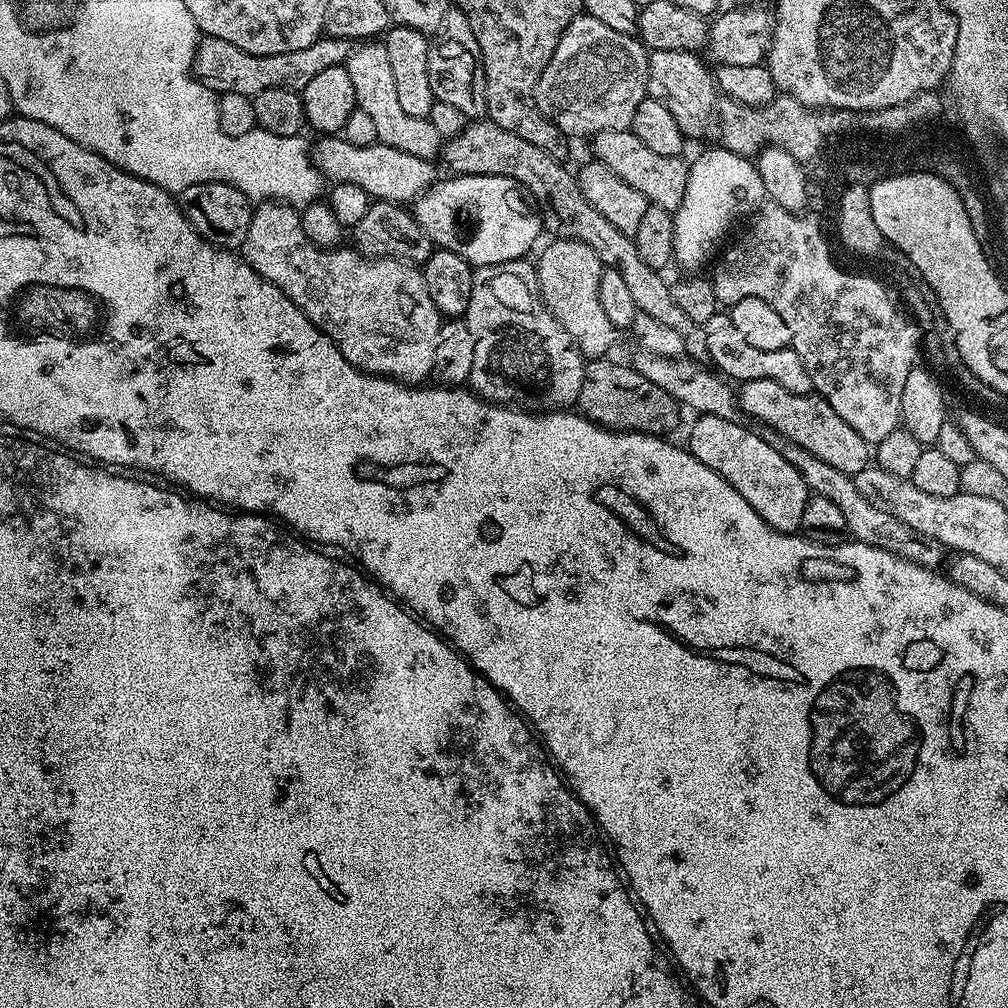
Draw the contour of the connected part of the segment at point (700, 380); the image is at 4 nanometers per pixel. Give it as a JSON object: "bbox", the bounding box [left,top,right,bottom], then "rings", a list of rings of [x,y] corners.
{"bbox":[630,350,742,421],"rings":[[[643,350],[637,353],[637,356],[630,360],[631,367],[635,368],[638,374],[650,378],[654,386],[662,386],[662,390],[666,390],[666,394],[670,394],[677,405],[685,404],[686,407],[693,408],[693,413],[705,416],[717,416],[734,421],[741,419],[742,411],[737,403],[737,393],[733,385],[723,375],[713,371],[711,367],[691,358],[658,356]]]}

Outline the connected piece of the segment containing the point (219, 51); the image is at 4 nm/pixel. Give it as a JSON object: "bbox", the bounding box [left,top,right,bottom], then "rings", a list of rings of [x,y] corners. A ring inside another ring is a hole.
{"bbox":[193,37,350,98],"rings":[[[203,37],[197,45],[193,75],[217,94],[240,93],[251,98],[267,88],[303,90],[314,74],[320,74],[335,64],[343,65],[348,48],[350,44],[347,40],[321,38],[306,46],[306,50],[294,50],[290,54],[250,55],[225,39]]]}

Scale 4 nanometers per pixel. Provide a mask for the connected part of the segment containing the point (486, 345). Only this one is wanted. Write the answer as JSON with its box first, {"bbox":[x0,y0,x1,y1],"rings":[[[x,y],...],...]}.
{"bbox":[462,266,586,414],"rings":[[[484,266],[481,267],[472,278],[468,309],[464,311],[462,317],[462,319],[468,323],[470,338],[474,338],[474,366],[470,370],[470,378],[468,379],[471,391],[475,392],[481,400],[493,406],[511,406],[537,414],[571,409],[580,398],[584,366],[586,363],[585,357],[580,355],[580,351],[576,349],[576,345],[572,343],[570,337],[560,331],[560,325],[553,321],[551,312],[544,307],[539,295],[534,291],[533,285],[531,283],[528,285],[518,273],[507,272],[508,270],[509,269],[504,266]]]}

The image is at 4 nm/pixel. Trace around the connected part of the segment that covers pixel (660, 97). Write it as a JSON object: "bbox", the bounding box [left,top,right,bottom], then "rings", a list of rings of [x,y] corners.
{"bbox":[647,50,718,137],"rings":[[[682,50],[653,51],[648,58],[648,90],[647,95],[653,100],[662,102],[670,114],[684,131],[685,137],[700,136],[708,119],[713,119],[714,107],[712,99],[718,96],[714,87],[714,76],[698,58],[695,51],[683,52]]]}

